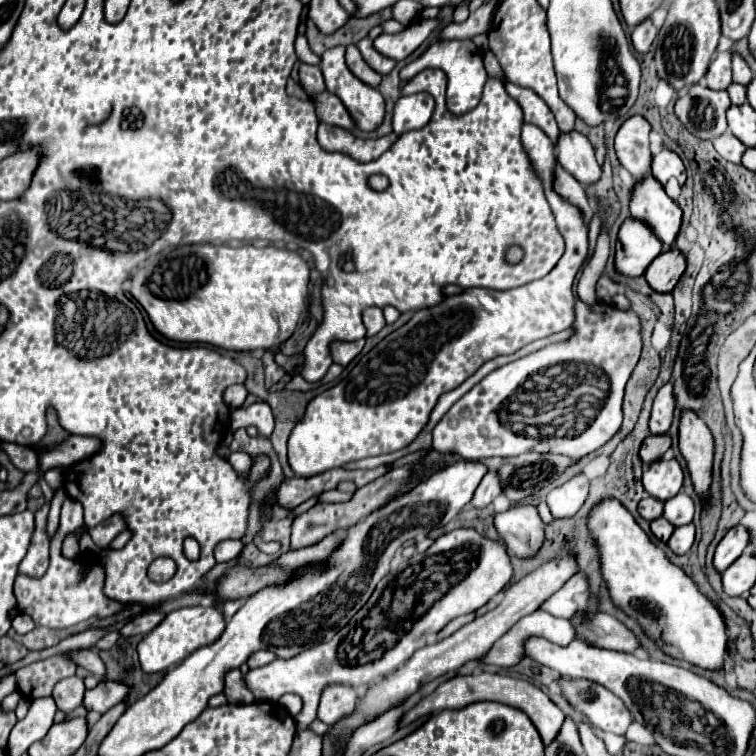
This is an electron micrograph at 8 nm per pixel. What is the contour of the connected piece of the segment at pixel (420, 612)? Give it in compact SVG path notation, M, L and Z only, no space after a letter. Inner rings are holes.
M460 528L452 530L440 538L422 554L414 554L410 560L402 560L402 564L392 570L374 590L368 604L340 630L330 642L318 644L310 650L300 652L294 658L276 658L268 666L250 670L244 680L256 700L270 700L278 702L284 694L298 694L304 702L302 712L296 716L295 723L298 730L309 728L310 722L316 719L318 700L326 686L330 684L346 684L356 690L372 684L374 680L380 680L382 676L394 672L400 664L404 664L418 648L428 644L430 634L438 634L446 624L458 616L470 614L484 606L494 594L498 594L506 582L512 578L512 564L502 544L492 542L484 536L480 536L472 528Z

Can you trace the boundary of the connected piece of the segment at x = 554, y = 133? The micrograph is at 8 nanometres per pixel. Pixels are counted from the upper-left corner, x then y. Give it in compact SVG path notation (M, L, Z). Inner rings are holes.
M504 82L504 88L510 96L514 96L518 100L518 104L522 106L524 110L524 120L530 122L530 124L538 124L542 130L546 130L546 134L550 138L558 138L560 130L556 126L556 120L554 120L554 114L550 112L550 108L546 108L546 102L530 88L522 88L522 86L516 86L512 82Z

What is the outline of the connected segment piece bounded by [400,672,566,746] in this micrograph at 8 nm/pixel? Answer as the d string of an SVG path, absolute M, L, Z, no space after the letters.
M482 672L478 676L470 674L470 676L456 676L444 684L440 684L430 696L426 696L424 700L420 700L400 722L400 726L424 716L424 714L430 714L430 712L440 712L440 710L454 710L454 708L464 708L468 706L470 702L482 702L482 700L492 700L492 702L502 702L502 704L508 704L512 708L518 708L522 710L530 720L532 724L538 728L540 736L542 736L542 742L544 746L550 746L550 742L558 736L558 730L562 728L564 724L564 712L540 690L536 688L534 684L526 682L526 680L518 680L518 678L510 678L510 676L502 676L502 674L490 674L490 672Z

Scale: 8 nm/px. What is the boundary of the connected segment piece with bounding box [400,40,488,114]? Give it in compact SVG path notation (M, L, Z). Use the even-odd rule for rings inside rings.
M444 40L438 46L438 54L434 54L434 44L414 62L406 64L400 70L400 80L412 80L418 72L426 70L426 68L440 68L446 72L448 76L448 110L454 114L462 114L468 112L470 108L474 108L482 96L482 86L488 80L488 72L484 68L484 56L478 54L480 50L476 48L476 44L472 40Z

